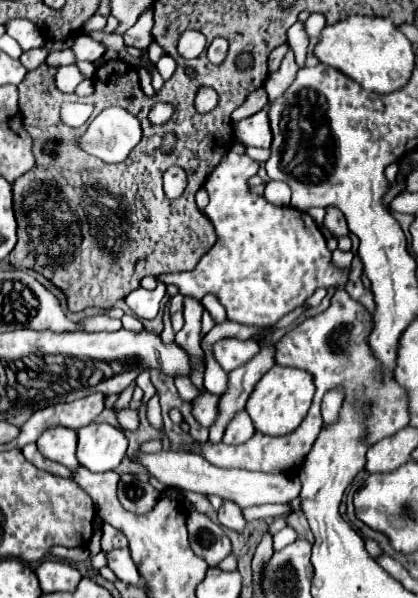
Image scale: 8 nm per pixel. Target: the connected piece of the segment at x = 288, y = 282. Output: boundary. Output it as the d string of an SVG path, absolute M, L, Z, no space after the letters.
M228 153L222 157L220 165L210 173L206 181L206 191L210 195L210 203L206 205L204 213L212 217L210 221L216 227L218 241L216 245L200 259L200 263L188 273L176 275L160 275L158 281L174 283L180 287L184 297L196 297L196 301L204 299L204 295L212 293L218 301L226 307L228 319L234 323L242 323L248 327L270 327L278 319L282 319L292 309L300 307L318 287L336 287L342 289L348 283L350 267L340 269L332 263L332 251L326 247L326 239L316 225L316 221L298 209L292 207L276 207L264 197L258 197L248 191L247 182L258 172L258 163L246 155Z

